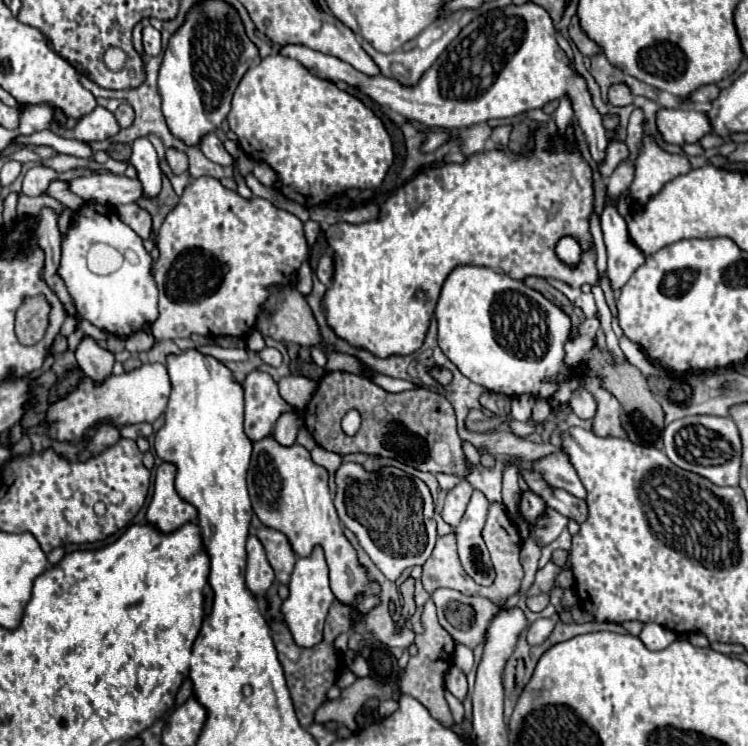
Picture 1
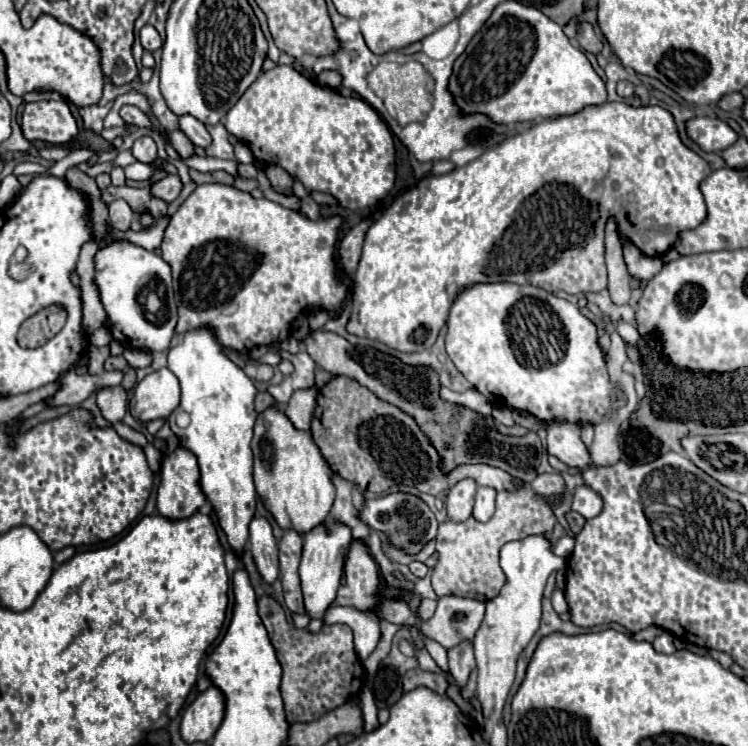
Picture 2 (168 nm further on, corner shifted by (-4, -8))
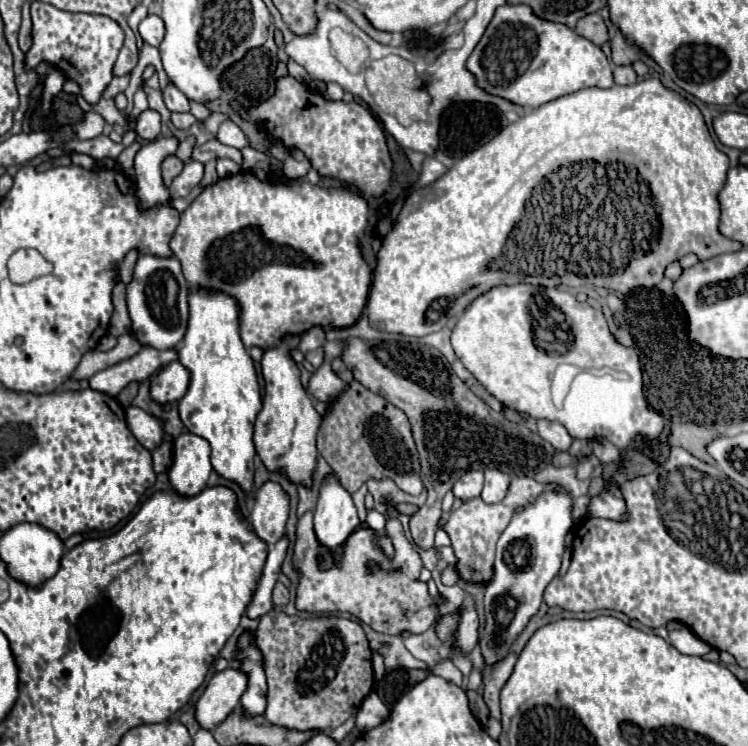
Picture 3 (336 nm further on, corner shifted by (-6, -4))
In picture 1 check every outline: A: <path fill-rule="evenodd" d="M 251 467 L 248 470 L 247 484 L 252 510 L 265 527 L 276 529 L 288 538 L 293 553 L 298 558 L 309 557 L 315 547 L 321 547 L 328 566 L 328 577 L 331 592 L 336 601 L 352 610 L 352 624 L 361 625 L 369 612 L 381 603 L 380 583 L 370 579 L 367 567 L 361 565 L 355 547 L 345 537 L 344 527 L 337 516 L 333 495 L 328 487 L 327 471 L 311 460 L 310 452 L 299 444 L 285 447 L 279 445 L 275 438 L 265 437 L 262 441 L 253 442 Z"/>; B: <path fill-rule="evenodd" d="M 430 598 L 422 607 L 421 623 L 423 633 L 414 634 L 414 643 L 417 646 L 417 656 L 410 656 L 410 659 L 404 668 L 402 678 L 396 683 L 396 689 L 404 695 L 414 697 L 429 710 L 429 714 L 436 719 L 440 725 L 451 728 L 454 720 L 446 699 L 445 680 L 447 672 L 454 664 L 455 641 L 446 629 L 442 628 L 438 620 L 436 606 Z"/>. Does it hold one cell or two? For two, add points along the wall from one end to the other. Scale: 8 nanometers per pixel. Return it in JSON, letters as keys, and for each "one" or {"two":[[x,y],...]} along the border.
{"A":"one","B":"one"}

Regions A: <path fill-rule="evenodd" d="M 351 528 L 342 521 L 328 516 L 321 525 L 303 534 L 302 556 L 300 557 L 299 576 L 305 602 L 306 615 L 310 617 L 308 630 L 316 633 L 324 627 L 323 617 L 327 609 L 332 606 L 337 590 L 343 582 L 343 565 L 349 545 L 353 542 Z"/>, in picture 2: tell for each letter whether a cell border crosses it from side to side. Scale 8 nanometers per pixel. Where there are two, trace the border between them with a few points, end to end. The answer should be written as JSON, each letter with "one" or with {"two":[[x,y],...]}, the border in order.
{"A":"one"}

